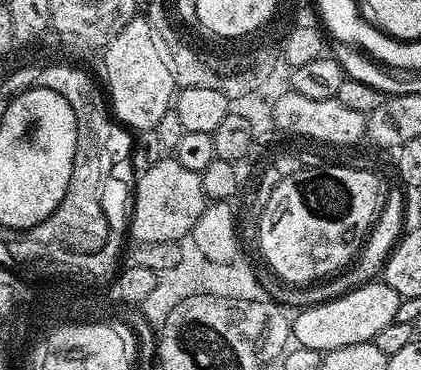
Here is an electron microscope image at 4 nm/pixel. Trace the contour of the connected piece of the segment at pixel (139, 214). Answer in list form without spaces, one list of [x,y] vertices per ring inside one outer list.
[[[163,159],[155,163],[155,167],[140,173],[136,180],[133,218],[129,221],[129,229],[133,232],[132,240],[141,243],[167,243],[180,242],[181,237],[188,238],[207,204],[201,174],[187,171],[187,167],[175,160]]]

